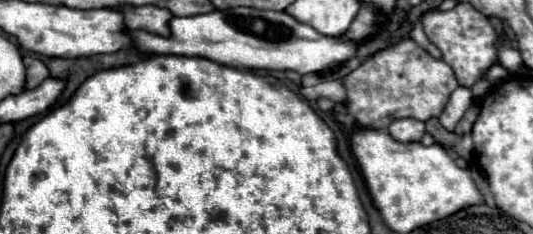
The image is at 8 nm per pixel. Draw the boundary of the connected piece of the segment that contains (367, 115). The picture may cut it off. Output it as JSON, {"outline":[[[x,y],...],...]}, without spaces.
{"outline":[[[411,38],[369,56],[359,68],[345,74],[341,82],[347,90],[347,112],[363,128],[375,130],[385,130],[399,118],[417,118],[425,122],[439,116],[441,110],[445,110],[445,102],[449,102],[449,94],[457,88],[453,68],[429,56]]]}

